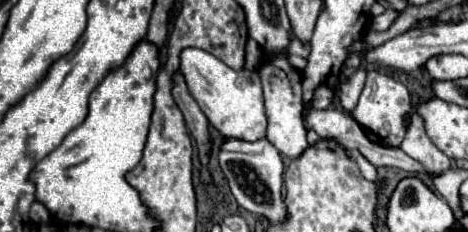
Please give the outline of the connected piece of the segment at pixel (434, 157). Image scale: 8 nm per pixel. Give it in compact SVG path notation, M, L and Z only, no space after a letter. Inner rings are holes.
M413 115L411 119L411 125L407 129L407 135L403 139L403 143L399 145L411 159L419 161L423 165L423 169L435 177L443 171L447 171L451 167L451 159L441 153L433 143L431 139L427 137L425 129L423 129L423 119L419 119L419 115Z

